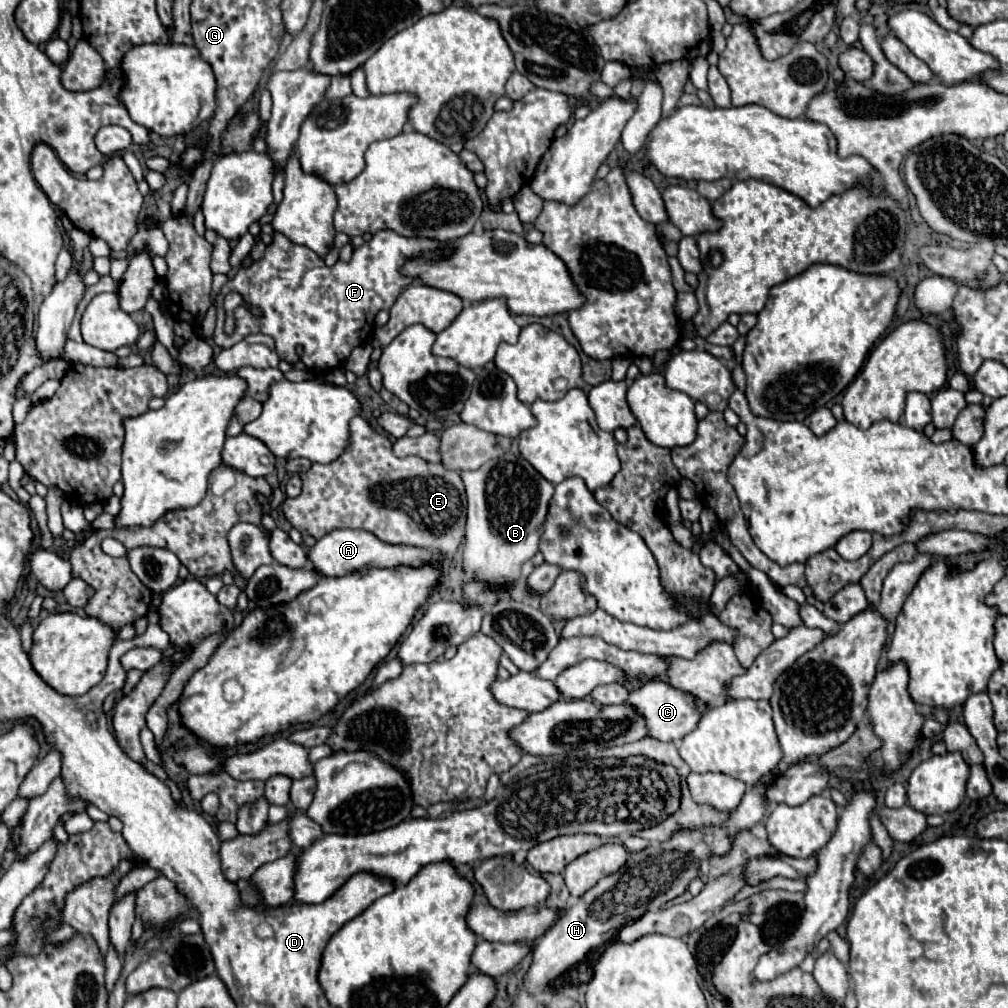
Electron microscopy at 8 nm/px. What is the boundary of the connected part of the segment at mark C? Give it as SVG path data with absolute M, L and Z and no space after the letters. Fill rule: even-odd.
M650 681L642 689L628 695L628 703L634 705L646 719L648 735L658 741L678 741L686 733L694 731L694 727L698 725L704 711L694 711L694 703L690 703L690 699L696 699L696 697L692 693L682 691L664 681Z

